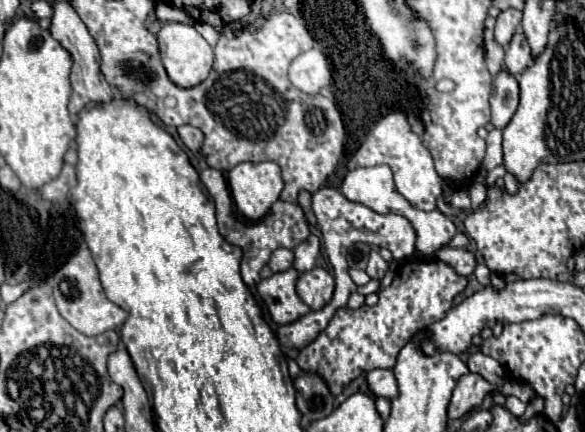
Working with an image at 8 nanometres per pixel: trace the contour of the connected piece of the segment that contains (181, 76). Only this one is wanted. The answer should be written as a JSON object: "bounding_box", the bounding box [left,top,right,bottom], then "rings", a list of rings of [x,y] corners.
{"bounding_box":[157,23,213,87],"rings":[[[163,23],[163,27],[159,29],[159,35],[157,35],[157,41],[159,41],[161,59],[167,69],[167,75],[179,87],[193,87],[209,75],[211,65],[213,65],[213,49],[197,33],[195,27],[183,25],[183,23]]]}

